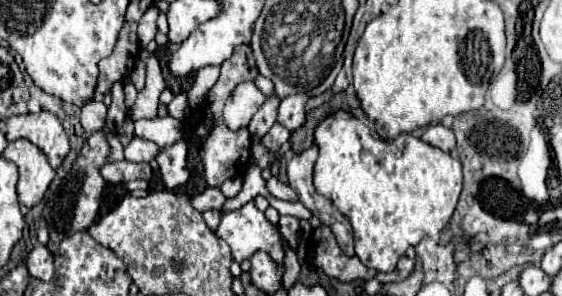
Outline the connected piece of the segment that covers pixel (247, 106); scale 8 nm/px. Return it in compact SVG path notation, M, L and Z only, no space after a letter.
M241 82L225 102L223 118L231 130L239 130L249 124L267 96L255 86L255 82Z

